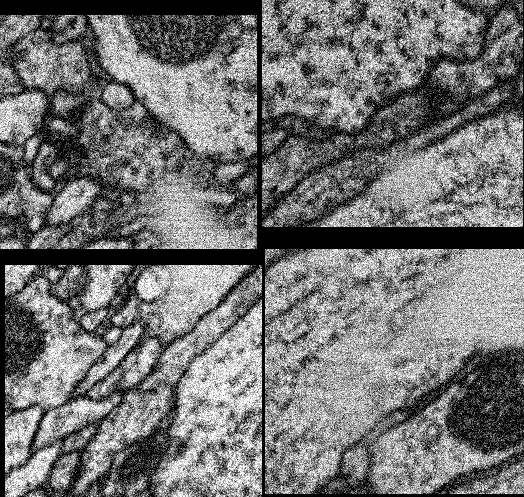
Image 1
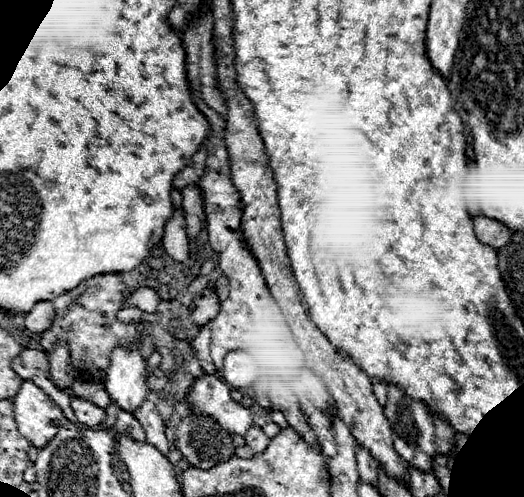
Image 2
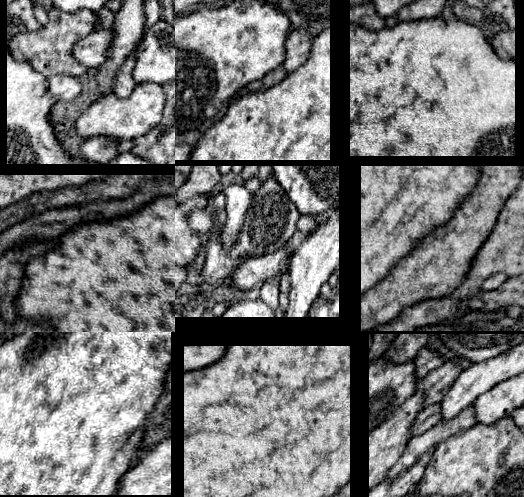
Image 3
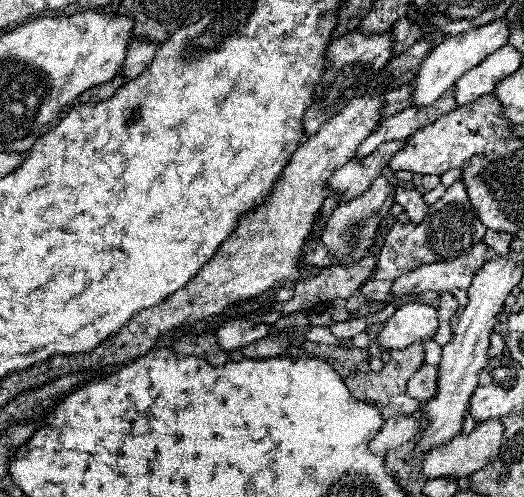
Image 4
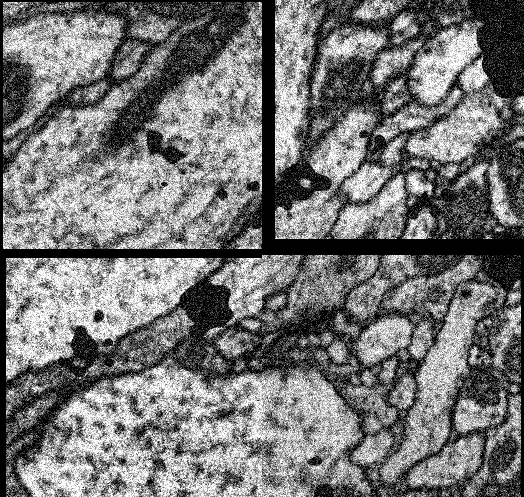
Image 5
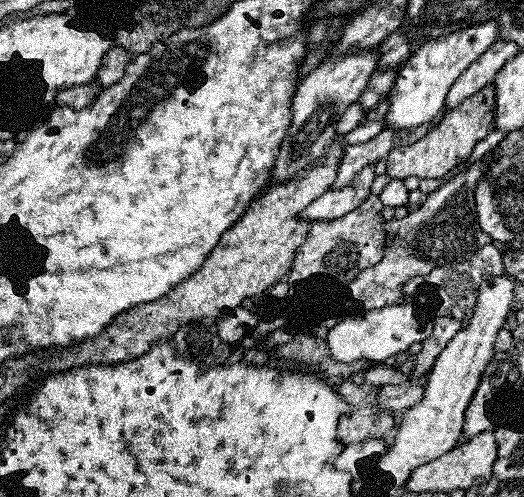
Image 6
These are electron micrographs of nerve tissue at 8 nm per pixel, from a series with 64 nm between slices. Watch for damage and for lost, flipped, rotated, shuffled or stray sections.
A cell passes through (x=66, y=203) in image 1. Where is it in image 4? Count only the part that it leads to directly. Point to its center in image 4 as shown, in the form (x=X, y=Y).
(x=415, y=322)

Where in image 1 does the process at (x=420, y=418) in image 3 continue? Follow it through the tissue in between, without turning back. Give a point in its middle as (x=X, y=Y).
(x=76, y=441)

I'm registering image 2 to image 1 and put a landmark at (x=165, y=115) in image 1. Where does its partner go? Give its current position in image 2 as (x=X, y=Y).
(x=81, y=279)

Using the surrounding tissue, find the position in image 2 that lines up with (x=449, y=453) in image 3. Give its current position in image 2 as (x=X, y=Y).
(x=314, y=459)

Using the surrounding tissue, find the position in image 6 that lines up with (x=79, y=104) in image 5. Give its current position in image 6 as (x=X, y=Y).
(x=82, y=101)

